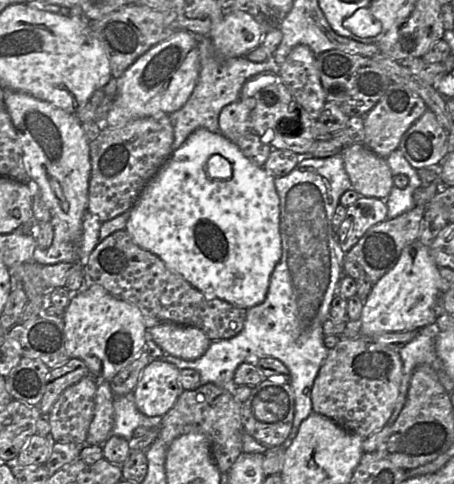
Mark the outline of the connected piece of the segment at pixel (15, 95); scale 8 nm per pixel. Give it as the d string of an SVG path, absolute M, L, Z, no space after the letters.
M4 89L4 104L19 139L23 160L31 179L39 186L53 220L66 223L71 241L78 241L82 234L82 220L87 211L88 187L91 172L89 141L75 113L68 113L53 104L33 96Z

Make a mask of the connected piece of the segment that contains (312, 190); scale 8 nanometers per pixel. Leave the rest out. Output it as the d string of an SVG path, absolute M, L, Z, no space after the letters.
M338 153L337 155L326 157L326 158L313 158L313 157L301 157L301 160L297 164L297 166L286 176L275 178L274 185L276 188L276 191L278 193L279 199L280 199L280 235L281 235L281 248L282 248L282 255L275 266L271 276L270 276L270 282L268 286L268 291L266 294L265 300L252 308L247 309L246 312L246 319L244 323L243 329L234 337L229 339L220 339L216 341L212 341L210 343L209 348L207 351L199 358L194 360L185 360L181 359L172 355L166 354L150 337L149 331L146 334L146 347L145 349L149 353L152 359L159 359L162 358L165 355L165 361L170 362L174 364L179 370L185 369L185 368L191 368L195 369L200 374L200 381L201 384L206 383L213 383L219 387L222 387L229 392L231 392L234 395L234 390L236 387L236 384L234 383L233 376L236 368L243 362L251 361L253 359L259 359L262 357L273 357L278 360L280 360L290 371L290 385L294 391L294 404L295 404L295 412L294 412L294 420L291 432L287 438L287 440L284 443L284 446L288 446L291 444L291 442L296 437L299 427L303 420L305 420L310 414L313 413L312 408L312 388L314 381L319 373L320 367L325 361L325 359L328 357L328 354L330 352L330 349L328 349L324 345L324 334L323 334L323 323L329 318L329 310L331 306L331 302L335 296L335 288L337 286L338 289L338 283L340 282L340 279L343 276L342 271L342 264L340 264L336 258L335 250L334 250L334 232L333 232L333 226L332 226L332 219L333 215L335 213L336 207L340 204L340 197L341 195L346 192L347 190L352 188L350 179L348 174L345 171L344 168L344 161L342 158L341 153Z

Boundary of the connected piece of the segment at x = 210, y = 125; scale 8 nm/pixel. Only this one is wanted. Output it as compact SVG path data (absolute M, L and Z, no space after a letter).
M194 36L199 50L199 78L185 105L169 115L174 132L173 152L180 148L188 136L198 128L205 128L212 133L219 133L218 119L222 108L239 100L244 84L261 73L278 74L279 69L279 65L272 57L261 63L251 62L245 57L222 58L215 53L209 36Z

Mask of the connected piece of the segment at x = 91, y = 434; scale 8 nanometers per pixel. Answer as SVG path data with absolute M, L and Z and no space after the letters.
M97 381L93 419L90 423L86 444L102 445L111 435L114 422L114 395L109 381Z

